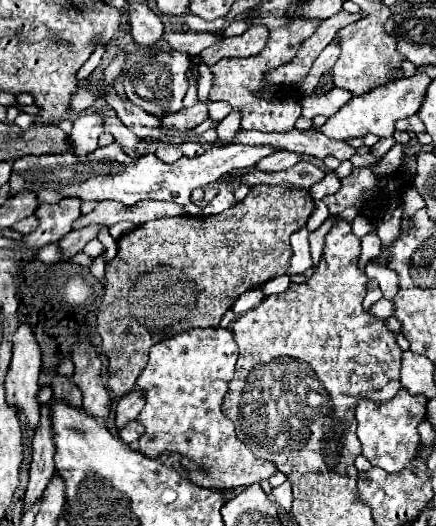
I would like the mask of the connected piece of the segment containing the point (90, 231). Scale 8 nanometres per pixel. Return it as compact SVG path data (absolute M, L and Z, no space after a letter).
M89 226L89 228L83 228L83 230L73 230L63 240L59 240L57 246L61 250L61 262L67 262L71 256L75 256L77 252L81 252L83 246L89 240L93 240L99 230L101 230L101 226Z

